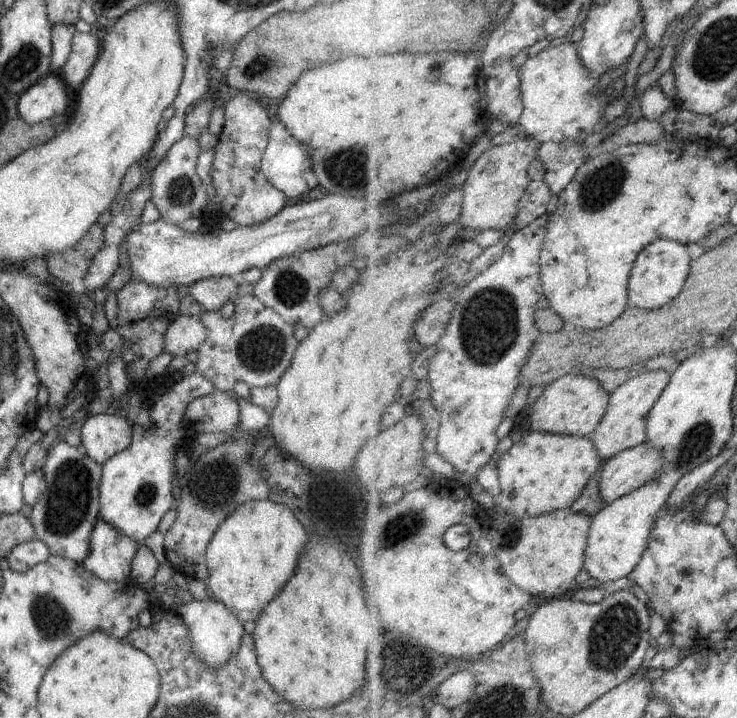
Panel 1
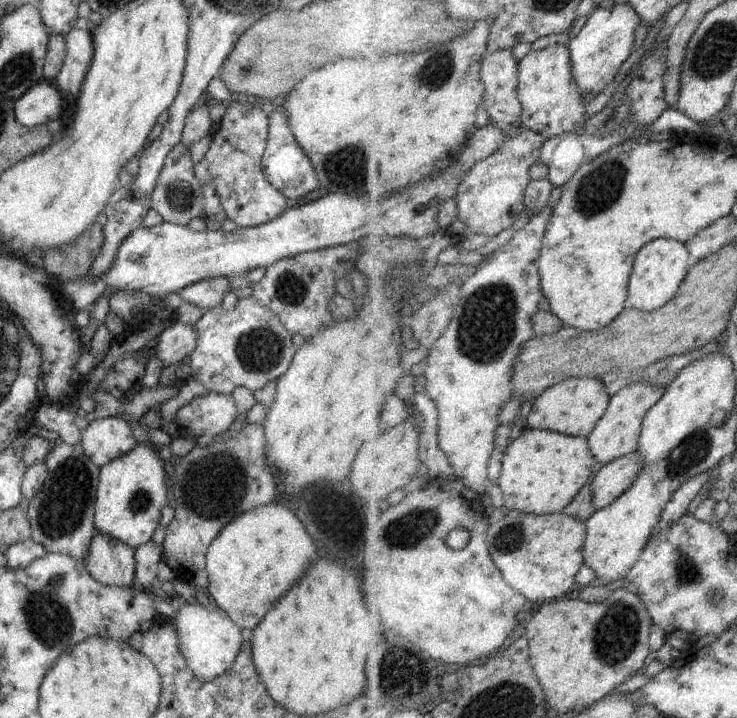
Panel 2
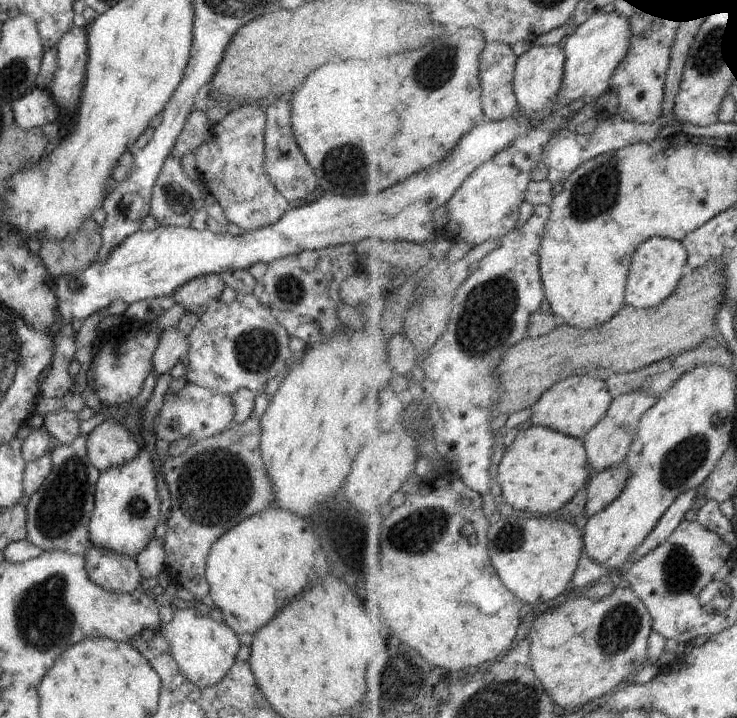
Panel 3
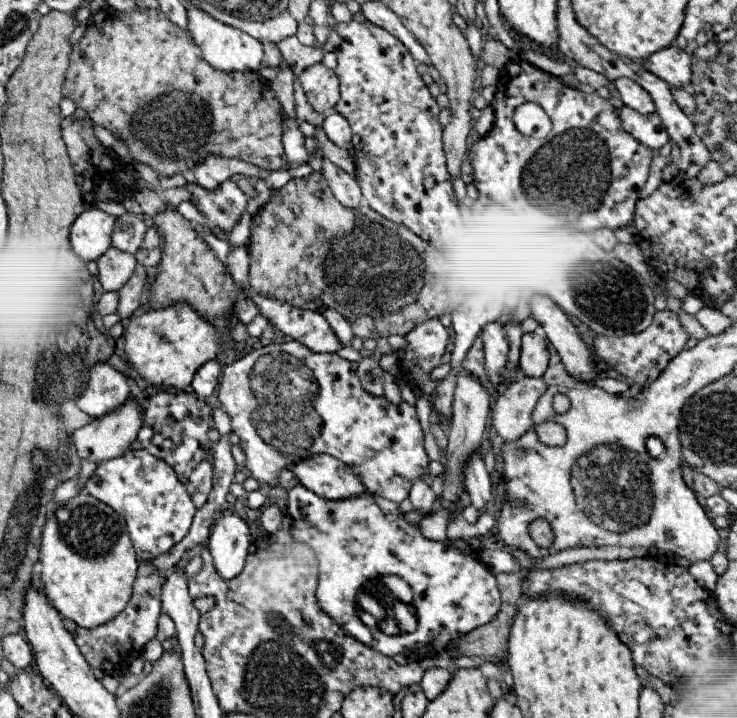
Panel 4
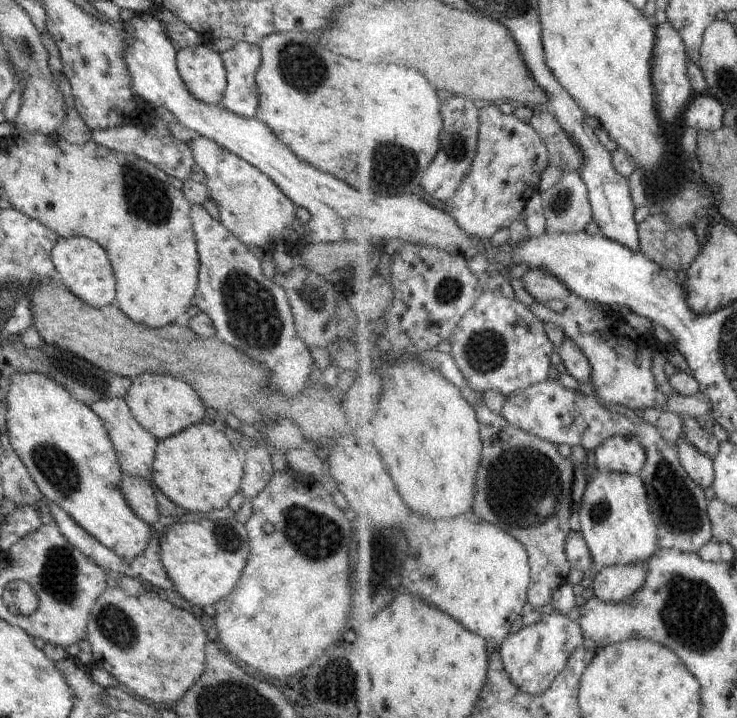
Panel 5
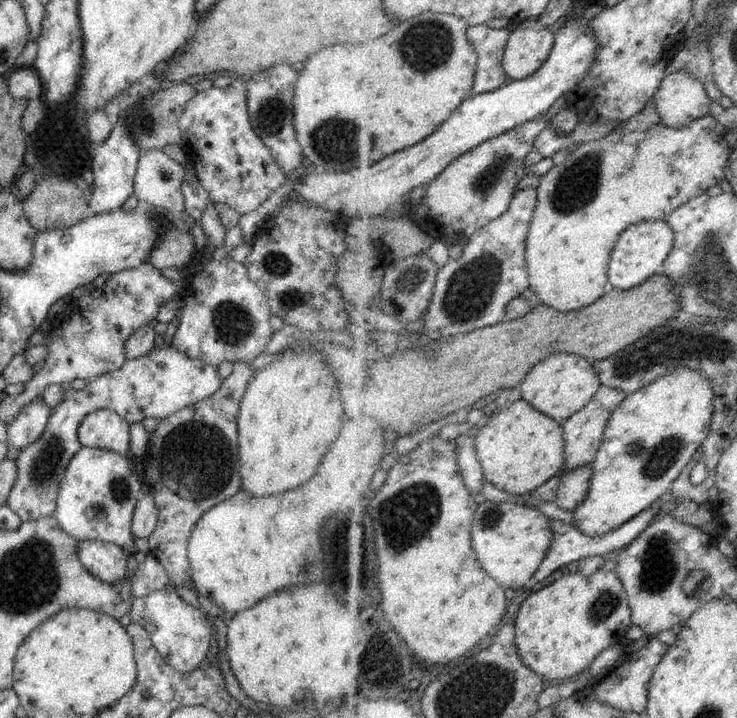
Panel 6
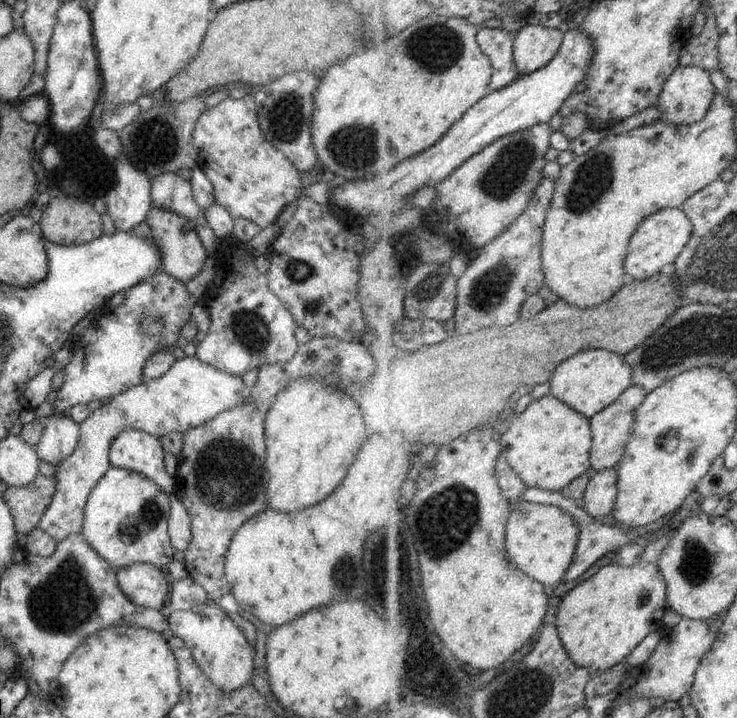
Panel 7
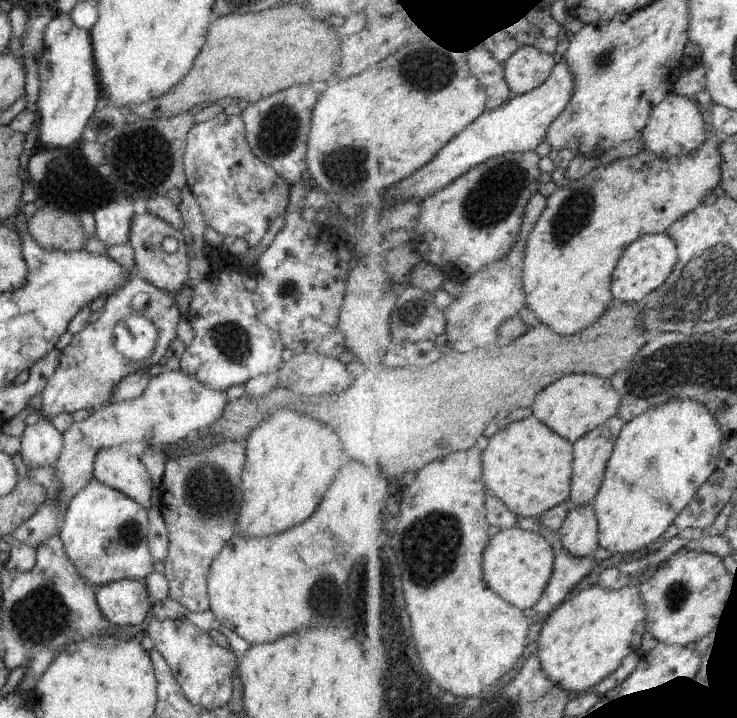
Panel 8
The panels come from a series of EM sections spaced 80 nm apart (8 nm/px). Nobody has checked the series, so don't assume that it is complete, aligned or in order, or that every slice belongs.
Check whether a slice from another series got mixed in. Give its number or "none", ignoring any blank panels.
4

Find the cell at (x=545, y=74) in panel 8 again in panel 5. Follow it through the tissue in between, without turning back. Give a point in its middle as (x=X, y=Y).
(x=199, y=69)

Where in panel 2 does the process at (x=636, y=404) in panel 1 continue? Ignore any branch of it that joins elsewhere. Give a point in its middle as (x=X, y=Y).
(x=619, y=434)

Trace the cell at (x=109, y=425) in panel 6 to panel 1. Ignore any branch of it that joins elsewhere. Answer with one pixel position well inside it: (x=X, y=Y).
(x=102, y=435)

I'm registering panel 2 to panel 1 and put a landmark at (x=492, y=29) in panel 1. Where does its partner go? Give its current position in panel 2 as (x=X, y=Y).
(x=492, y=29)

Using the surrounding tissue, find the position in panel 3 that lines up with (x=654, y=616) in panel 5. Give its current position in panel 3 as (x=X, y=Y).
(x=82, y=616)

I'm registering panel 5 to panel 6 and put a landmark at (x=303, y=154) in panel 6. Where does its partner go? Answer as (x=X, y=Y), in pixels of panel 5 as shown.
(x=425, y=179)

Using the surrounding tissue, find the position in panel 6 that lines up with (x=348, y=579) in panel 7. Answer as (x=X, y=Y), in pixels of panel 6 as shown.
(x=310, y=572)

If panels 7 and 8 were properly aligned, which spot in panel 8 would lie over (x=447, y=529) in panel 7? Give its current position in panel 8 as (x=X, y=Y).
(x=429, y=549)

